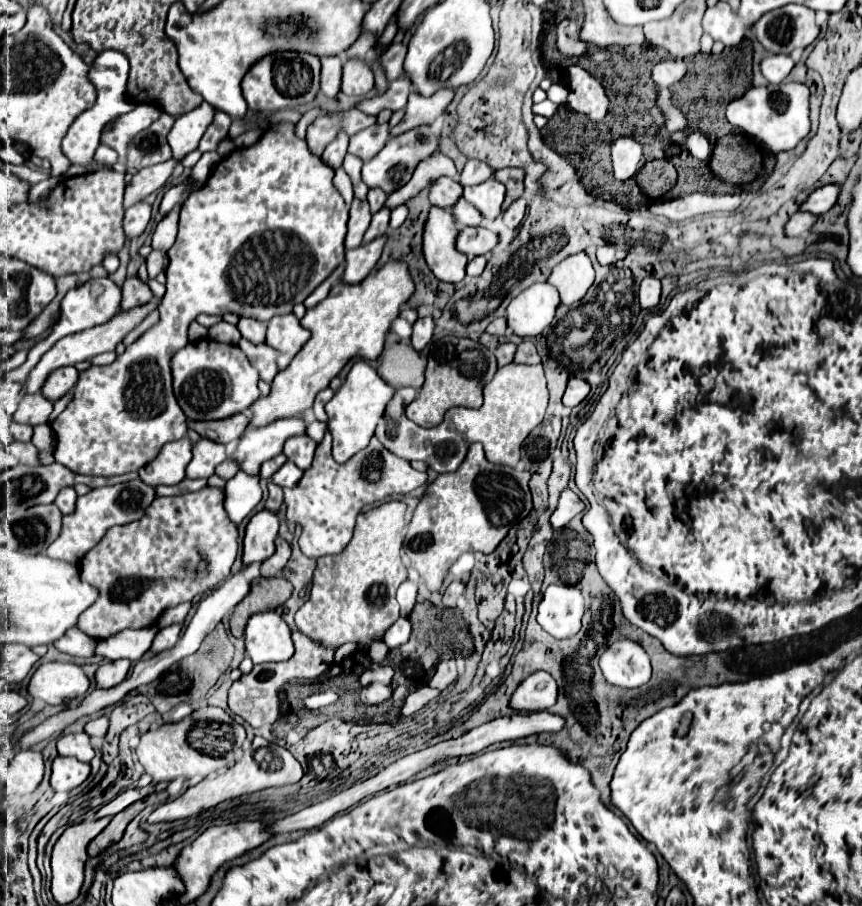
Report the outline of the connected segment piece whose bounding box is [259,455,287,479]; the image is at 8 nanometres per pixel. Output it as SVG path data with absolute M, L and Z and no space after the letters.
M277 455L277 457L273 457L273 459L269 459L269 461L265 461L263 465L261 465L261 477L265 477L265 479L269 479L283 463L287 461L287 457L285 455Z

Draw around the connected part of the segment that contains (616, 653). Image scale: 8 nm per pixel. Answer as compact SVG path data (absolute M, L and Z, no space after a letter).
M623 639L607 647L599 659L605 679L621 687L641 687L651 677L649 657L635 641Z

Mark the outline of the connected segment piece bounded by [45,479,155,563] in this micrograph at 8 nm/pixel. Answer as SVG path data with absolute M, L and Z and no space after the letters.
M141 479L121 483L121 485L111 485L111 487L99 487L91 489L87 495L77 497L77 507L73 515L63 517L63 531L57 541L49 545L45 551L47 557L55 557L59 561L71 561L79 563L89 549L95 547L97 541L111 529L113 525L127 525L131 521L137 521L147 513L147 507L155 499L155 489L145 485Z

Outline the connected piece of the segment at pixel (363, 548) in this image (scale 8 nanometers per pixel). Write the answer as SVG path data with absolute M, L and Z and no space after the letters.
M389 501L361 513L349 545L337 555L317 559L311 597L295 613L301 633L329 647L341 647L343 643L365 647L383 639L383 633L399 617L395 591L407 579L407 569L401 561L405 509L403 501Z

